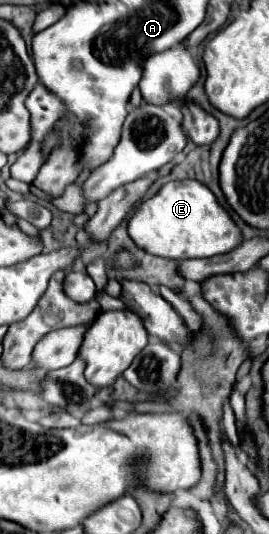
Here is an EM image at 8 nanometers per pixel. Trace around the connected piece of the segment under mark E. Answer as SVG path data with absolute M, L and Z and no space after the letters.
M197 180L167 182L153 198L145 200L127 224L133 242L149 254L189 260L209 258L235 250L243 242L243 234L231 214L219 204L217 196Z

